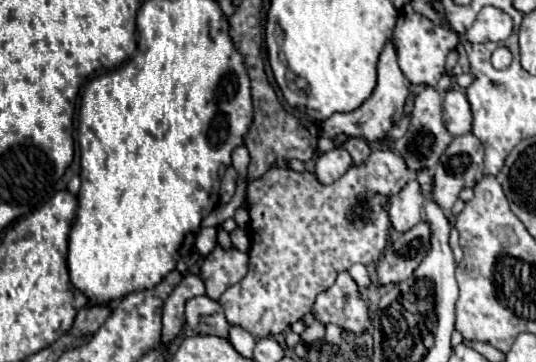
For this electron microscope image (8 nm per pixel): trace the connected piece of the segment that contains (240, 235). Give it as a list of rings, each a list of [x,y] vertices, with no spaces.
[[[237,228],[237,230],[233,232],[233,244],[235,244],[237,250],[247,252],[247,250],[249,250],[249,234],[247,234],[247,230]]]

